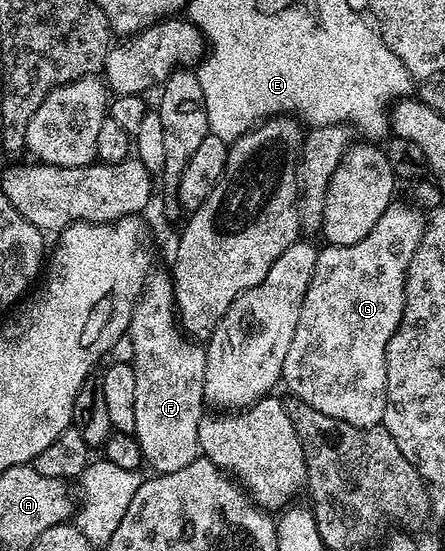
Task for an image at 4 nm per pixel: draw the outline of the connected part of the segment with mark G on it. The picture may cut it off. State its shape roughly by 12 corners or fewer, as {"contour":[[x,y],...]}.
{"contour":[[425,210],[325,244],[283,388],[322,415],[384,419],[386,347]]}

